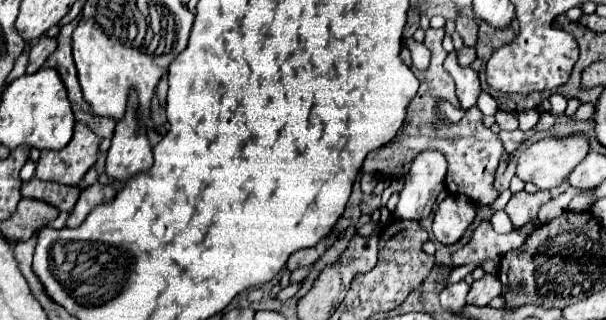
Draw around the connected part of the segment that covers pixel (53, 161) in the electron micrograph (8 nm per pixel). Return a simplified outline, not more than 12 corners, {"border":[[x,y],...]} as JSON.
{"border":[[76,123],[60,151],[42,151],[36,177],[80,185],[100,139]]}

